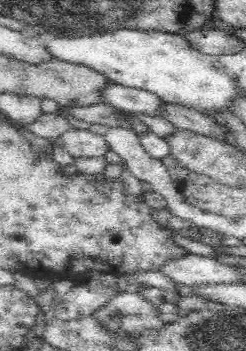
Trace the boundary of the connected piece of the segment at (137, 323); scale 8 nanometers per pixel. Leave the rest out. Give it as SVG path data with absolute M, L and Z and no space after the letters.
M127 290L116 295L110 303L100 307L93 315L97 317L103 327L107 329L110 333L112 331L119 331L121 335L124 333L129 333L129 335L140 335L144 333L144 329L158 329L159 326L165 325L158 316L155 307L141 296L137 291Z

